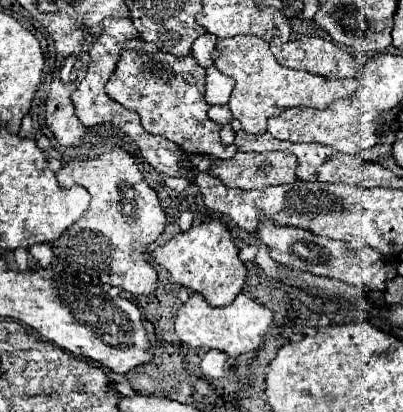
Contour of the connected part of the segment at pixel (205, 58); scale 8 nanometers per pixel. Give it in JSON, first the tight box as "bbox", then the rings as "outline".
{"bbox":[194,34,216,66],"outline":[[[204,34],[194,42],[194,58],[198,62],[198,66],[212,66],[212,50],[216,44],[216,36],[214,34]]]}

